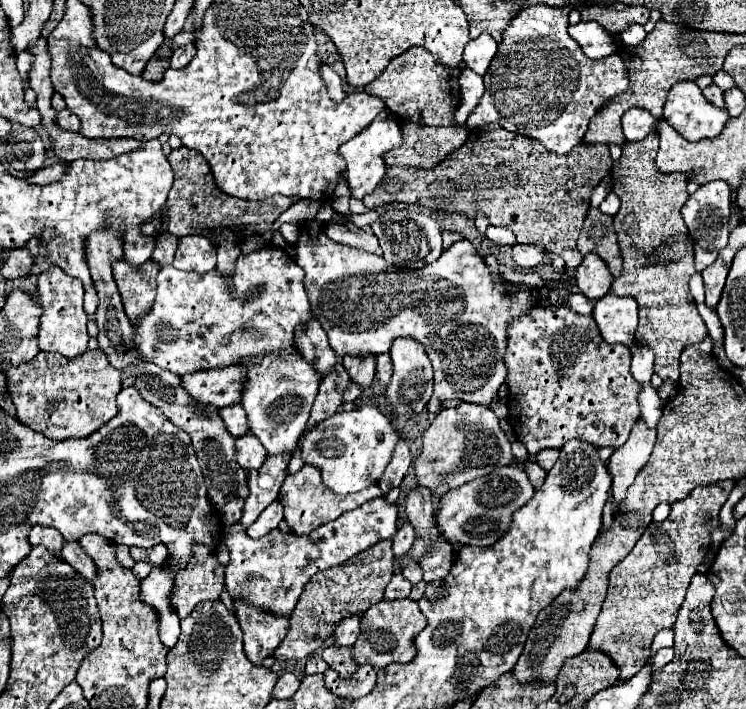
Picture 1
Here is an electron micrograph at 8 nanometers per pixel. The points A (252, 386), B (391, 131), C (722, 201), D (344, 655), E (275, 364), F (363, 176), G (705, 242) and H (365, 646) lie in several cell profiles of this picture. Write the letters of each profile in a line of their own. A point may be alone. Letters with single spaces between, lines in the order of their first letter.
A E
B F
C G
D
H

